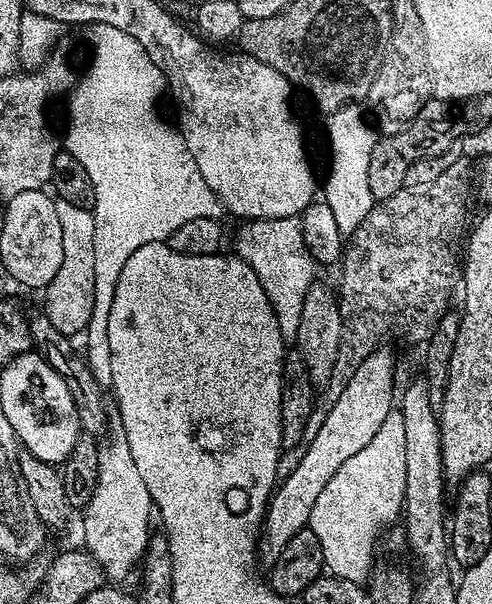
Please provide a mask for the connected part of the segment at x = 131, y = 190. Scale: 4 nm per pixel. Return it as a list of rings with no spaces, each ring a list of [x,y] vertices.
[[[97,22],[89,25],[87,30],[88,42],[92,45],[92,63],[89,64],[84,78],[82,74],[70,94],[72,99],[68,102],[66,150],[67,153],[74,156],[74,160],[78,160],[78,164],[82,164],[82,168],[86,168],[86,176],[90,176],[90,184],[94,184],[94,196],[92,197],[94,205],[91,207],[94,216],[94,312],[90,312],[88,329],[82,333],[71,334],[68,339],[76,353],[83,354],[94,380],[98,382],[101,388],[108,388],[112,384],[112,373],[110,372],[110,304],[114,304],[114,288],[118,284],[118,276],[122,276],[122,268],[126,268],[126,260],[130,260],[130,256],[134,256],[134,252],[138,252],[138,248],[142,248],[146,244],[168,242],[172,234],[178,232],[178,228],[182,228],[182,224],[186,224],[190,220],[198,220],[199,218],[219,219],[220,214],[222,214],[222,207],[216,193],[210,188],[210,184],[206,184],[206,180],[202,180],[202,172],[198,172],[198,164],[194,164],[194,156],[190,152],[190,148],[186,148],[183,134],[173,123],[171,126],[170,123],[163,122],[160,119],[159,112],[156,111],[156,101],[159,100],[160,93],[165,93],[166,90],[166,79],[163,70],[160,69],[160,63],[150,60],[150,56],[142,48],[142,44],[138,44],[138,40],[134,40],[134,36],[122,32],[119,28],[110,28],[110,24]]]

